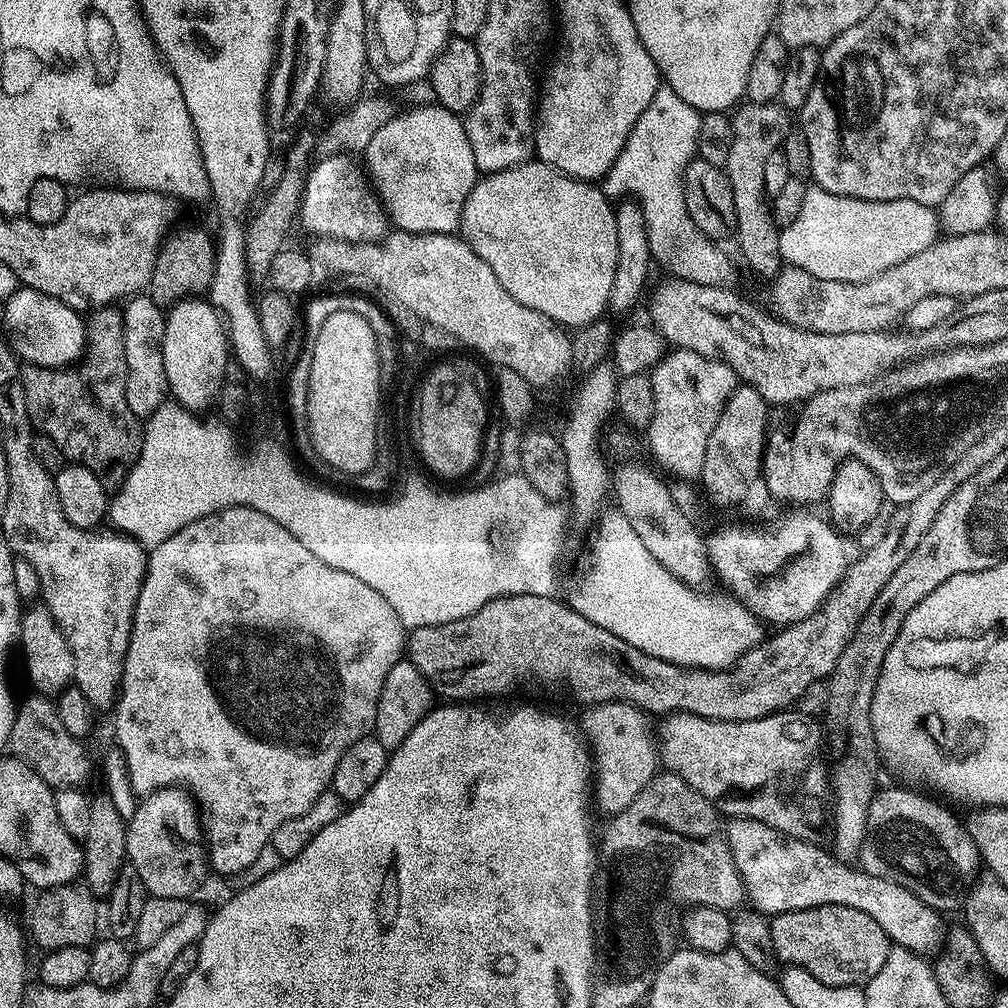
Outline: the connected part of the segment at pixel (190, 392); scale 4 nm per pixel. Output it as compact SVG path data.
M189 298L167 309L162 358L168 391L175 403L193 414L200 414L203 408L217 403L224 372L230 363L230 345L225 321L207 299Z

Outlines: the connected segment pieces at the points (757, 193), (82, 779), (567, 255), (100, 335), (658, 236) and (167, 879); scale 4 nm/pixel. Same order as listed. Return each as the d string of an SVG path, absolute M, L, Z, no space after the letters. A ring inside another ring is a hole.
M744 102L735 109L732 121L730 158L726 165L730 190L734 194L736 231L734 241L740 247L744 260L762 276L771 277L780 271L780 228L772 216L770 197L766 190L766 158L781 151L790 129L789 109L779 103L754 104Z
M31 694L19 701L12 733L8 739L11 751L32 767L53 790L84 786L92 772L92 760L85 745L75 740L58 718L53 701L47 696Z
M529 162L501 172L489 172L477 179L460 214L459 235L494 270L498 282L502 282L502 290L510 298L518 298L522 306L538 310L568 330L601 319L608 308L610 286L614 286L614 266L618 260L616 214L614 204L596 187L600 186L576 180L549 164Z
M103 306L95 309L86 320L84 355L79 360L63 368L43 368L37 364L28 364L21 367L18 383L24 388L24 393L26 394L26 410L32 419L33 429L39 430L45 436L54 438L54 446L58 446L58 450L62 450L65 461L73 464L85 464L96 475L98 482L102 482L102 486L109 494L115 493L117 488L121 488L124 484L124 479L128 477L128 472L136 465L136 460L140 456L142 442L144 441L141 417L136 416L134 410L130 410L130 402L126 402L126 346L124 345L123 311L116 306Z
M661 86L650 98L650 106L642 110L638 122L634 122L634 130L622 150L618 154L614 177L616 176L616 188L625 192L625 197L631 198L639 205L642 218L646 224L648 245L652 251L652 259L657 265L668 271L669 277L678 280L689 280L706 286L715 284L723 285L728 276L728 256L719 252L717 245L690 218L690 210L686 210L686 194L684 193L684 171L689 162L696 156L696 143L698 142L698 126L701 113L696 111L690 102L685 102L674 94L674 90L667 86Z
M167 786L149 792L137 803L136 813L127 821L126 850L127 863L142 878L144 891L148 896L188 900L200 888L200 883L210 876L206 836L202 831L202 820L198 815L198 804L183 787Z

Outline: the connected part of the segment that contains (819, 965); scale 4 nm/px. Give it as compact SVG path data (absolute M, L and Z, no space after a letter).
M831 904L783 912L780 916L771 917L770 923L773 957L779 963L781 960L781 965L814 974L814 978L818 978L818 982L826 982L826 986L863 986L886 963L890 947L886 930L882 930L882 926L878 926L870 914L862 914L862 910Z

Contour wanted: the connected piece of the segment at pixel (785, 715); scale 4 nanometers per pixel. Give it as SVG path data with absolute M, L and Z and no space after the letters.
M781 710L773 712L770 716L763 716L760 720L707 720L701 716L695 716L689 712L673 712L665 715L664 720L664 745L658 748L658 760L667 771L673 772L678 778L682 778L698 794L702 794L706 799L713 801L715 807L719 809L725 817L739 818L742 820L757 820L774 830L783 832L785 836L792 836L796 840L812 840L820 832L820 827L825 827L829 819L830 812L827 807L816 808L820 803L825 803L826 793L829 791L830 782L826 777L826 764L820 761L820 748L822 752L822 728L819 723L807 720L804 716L792 712L796 710Z

